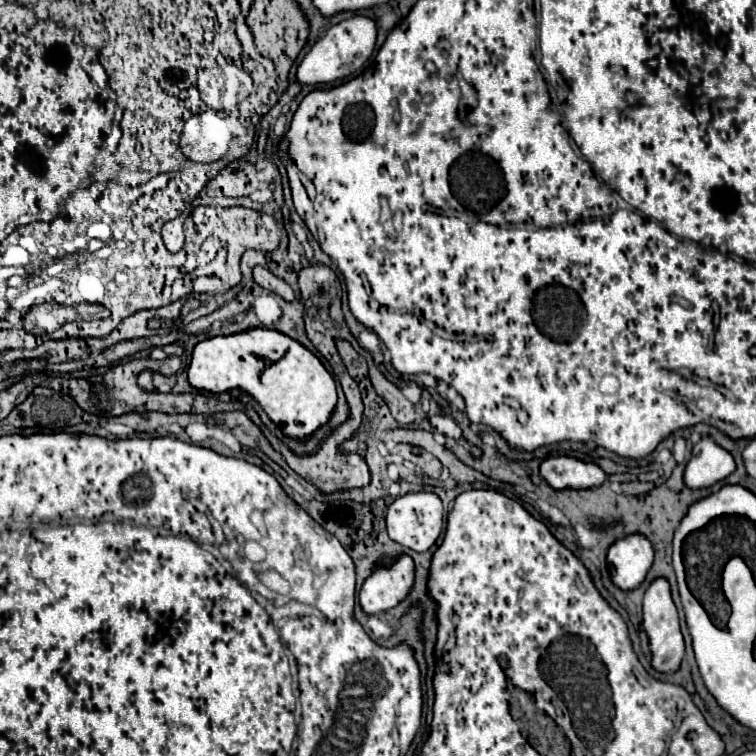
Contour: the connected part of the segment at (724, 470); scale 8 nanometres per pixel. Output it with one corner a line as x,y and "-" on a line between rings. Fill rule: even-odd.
700,438
692,448
692,458
686,464
684,482
690,488
712,486
718,480
724,480
736,470
734,456
718,446
712,438

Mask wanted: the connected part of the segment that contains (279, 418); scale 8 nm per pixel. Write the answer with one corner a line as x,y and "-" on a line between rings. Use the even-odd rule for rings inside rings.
252,328
240,334
214,336
198,342
192,352
192,362
188,366
188,382
196,390
206,390
212,394
220,394
234,388
250,394
266,410
270,420
284,426
284,434
292,438
310,436
316,428
328,422
338,400
336,382
330,376
330,372
324,368
324,364
296,340
288,338
286,334
280,334
278,330
268,330
268,328

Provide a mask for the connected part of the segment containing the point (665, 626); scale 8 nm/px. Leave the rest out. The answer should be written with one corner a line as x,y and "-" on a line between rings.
656,578
646,590
646,596
644,596
644,630
648,632
648,638
650,638
652,666
658,672
678,670
678,666
684,658
684,638
680,632
678,610
674,606
672,594
670,594
670,584
666,578

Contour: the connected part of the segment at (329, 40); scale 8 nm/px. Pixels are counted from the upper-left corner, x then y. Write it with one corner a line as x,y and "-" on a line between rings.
356,14
352,18
346,18
338,24
334,24
314,46
312,50
304,56
302,64
298,66
298,80
302,84
326,84
326,82
334,82
340,80
344,76
350,76
352,72
356,72
374,52
376,46
376,22
368,16

